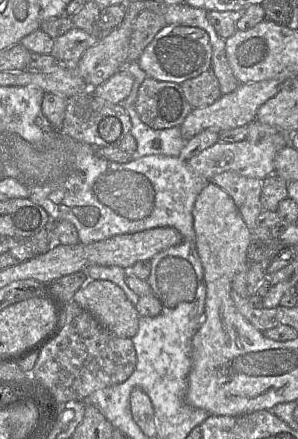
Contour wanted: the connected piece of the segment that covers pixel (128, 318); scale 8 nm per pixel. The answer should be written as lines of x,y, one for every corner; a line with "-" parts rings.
110,281
87,283
74,294
73,301
117,337
132,339
138,332
139,314
135,306

